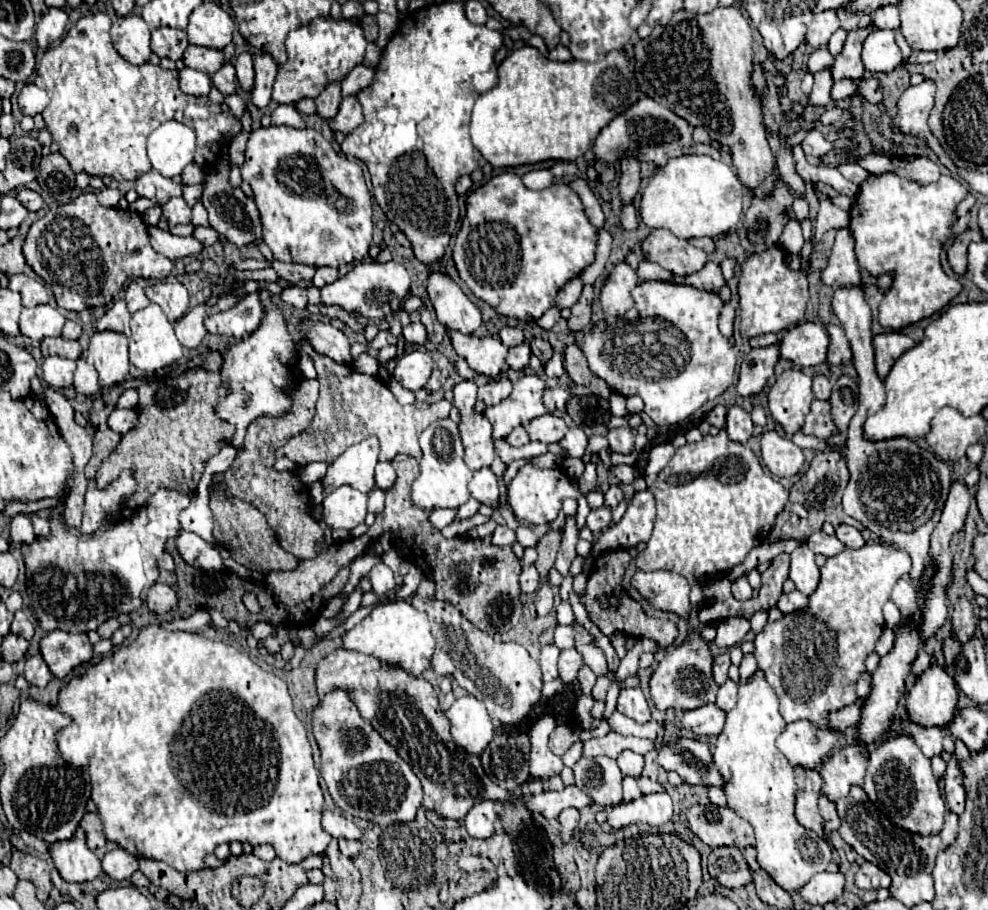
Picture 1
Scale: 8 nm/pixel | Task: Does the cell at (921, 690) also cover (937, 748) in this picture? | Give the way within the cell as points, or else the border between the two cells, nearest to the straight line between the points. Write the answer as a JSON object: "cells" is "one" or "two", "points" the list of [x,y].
{"cells":"two","points":[[902,710],[907,711],[909,718],[913,722],[915,722],[915,724],[926,727],[939,727],[946,730]]}

